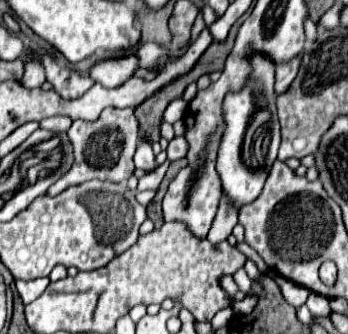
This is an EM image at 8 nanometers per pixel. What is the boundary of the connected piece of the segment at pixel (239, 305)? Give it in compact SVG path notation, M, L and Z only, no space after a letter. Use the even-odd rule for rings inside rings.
M247 295L243 301L233 301L233 311L237 315L247 315L255 309L255 295Z

